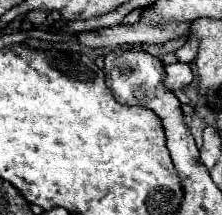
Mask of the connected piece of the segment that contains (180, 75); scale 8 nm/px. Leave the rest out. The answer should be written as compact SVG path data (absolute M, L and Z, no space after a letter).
M176 62L176 64L168 64L166 66L166 82L164 82L164 86L168 90L186 88L192 80L194 80L194 72L192 72L190 64Z

